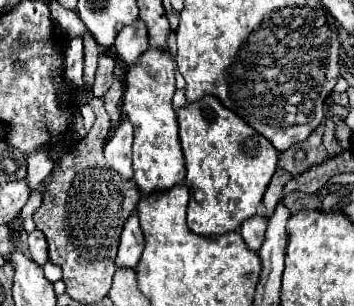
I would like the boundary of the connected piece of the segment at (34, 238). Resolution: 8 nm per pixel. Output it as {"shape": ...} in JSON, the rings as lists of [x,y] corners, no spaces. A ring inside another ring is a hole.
{"shape":[[[40,231],[28,233],[28,247],[30,247],[30,255],[32,255],[34,263],[44,265],[48,261],[48,245],[46,245],[44,233],[40,233]]]}

